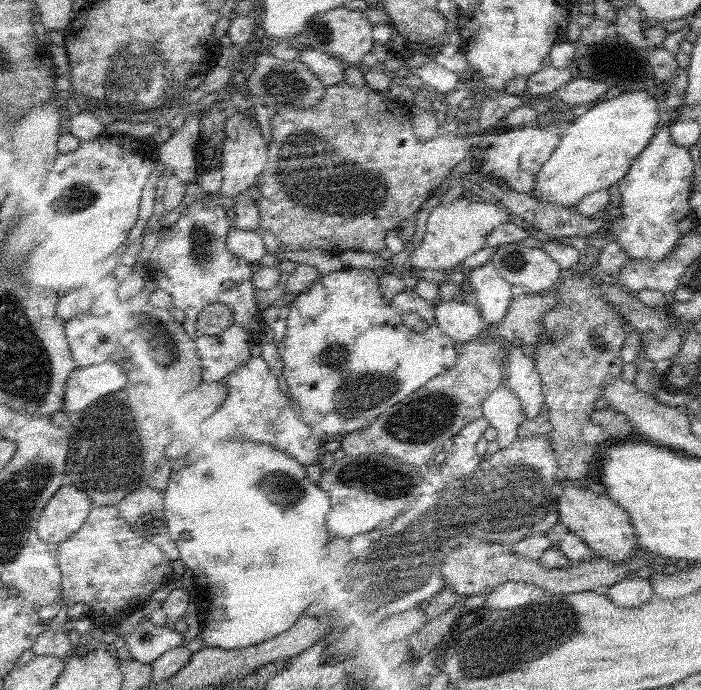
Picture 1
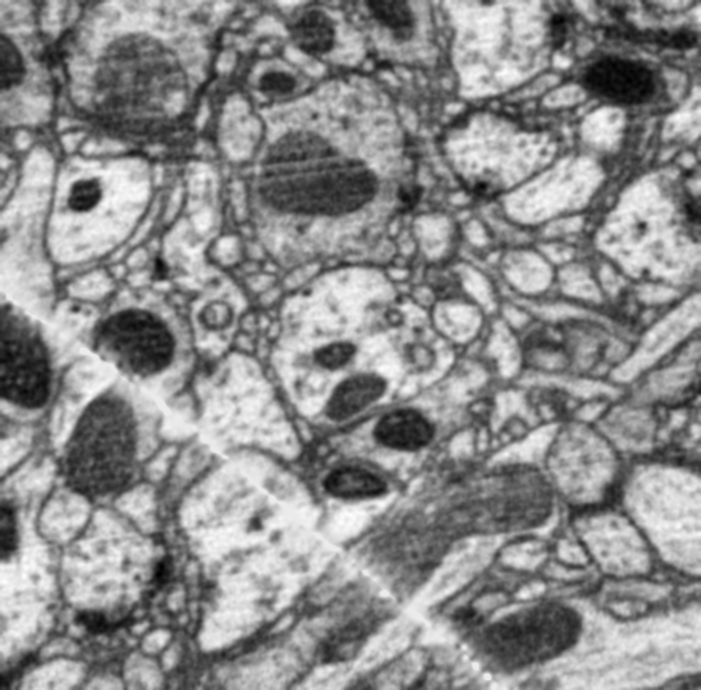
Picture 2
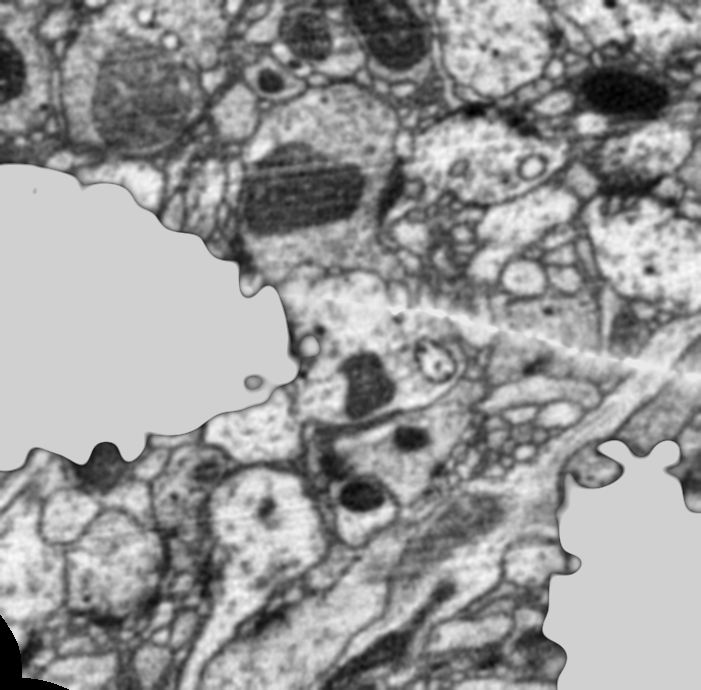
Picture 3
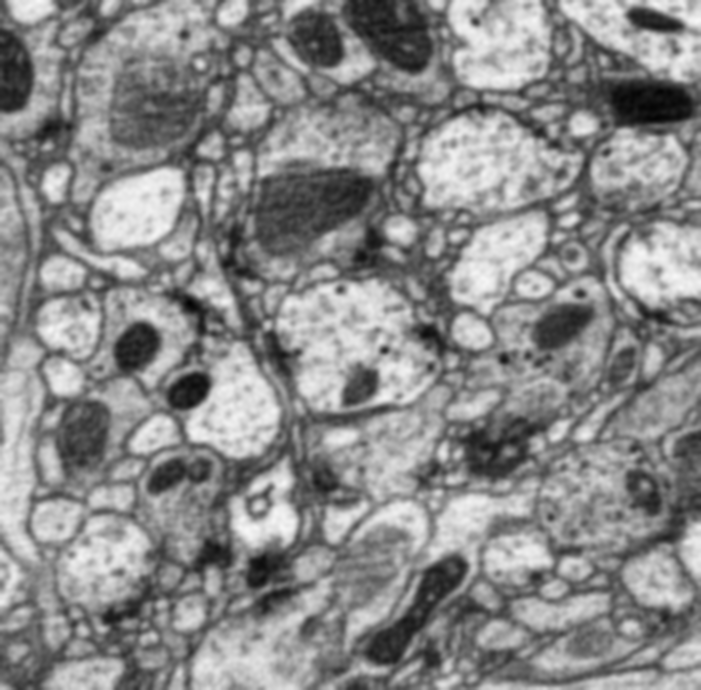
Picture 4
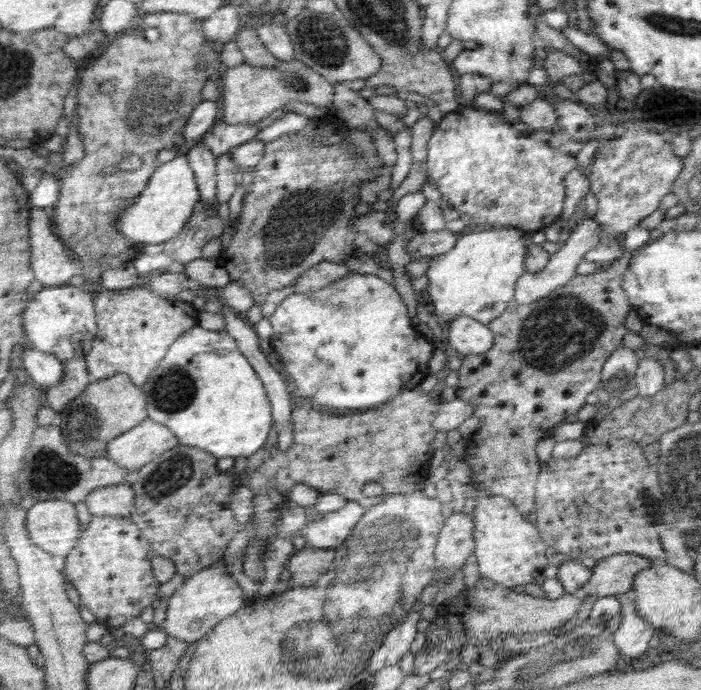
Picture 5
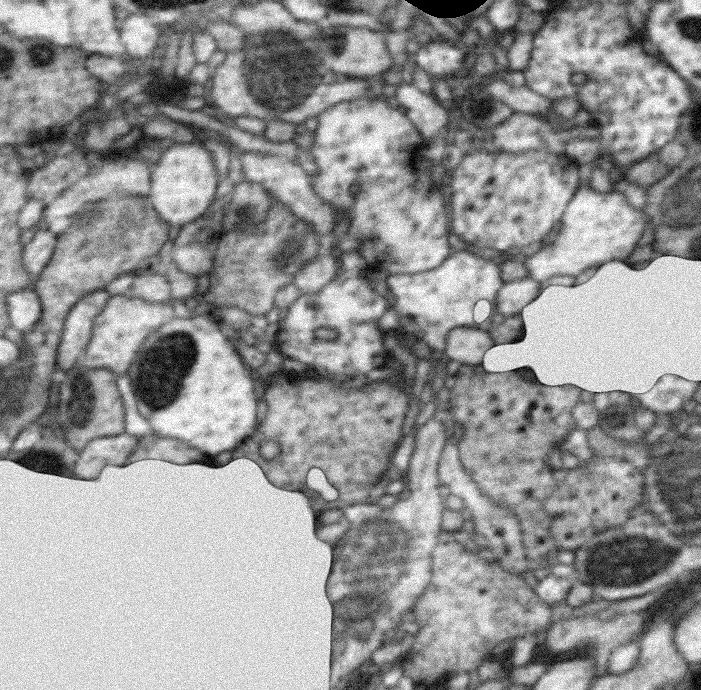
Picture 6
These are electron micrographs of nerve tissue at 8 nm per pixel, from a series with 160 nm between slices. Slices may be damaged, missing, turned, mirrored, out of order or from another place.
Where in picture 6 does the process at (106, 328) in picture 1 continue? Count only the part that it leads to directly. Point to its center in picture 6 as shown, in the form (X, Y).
(25, 307)

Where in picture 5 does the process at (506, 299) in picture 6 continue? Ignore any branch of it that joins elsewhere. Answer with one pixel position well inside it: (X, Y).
(560, 270)

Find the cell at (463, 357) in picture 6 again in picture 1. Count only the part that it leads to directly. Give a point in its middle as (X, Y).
(458, 319)

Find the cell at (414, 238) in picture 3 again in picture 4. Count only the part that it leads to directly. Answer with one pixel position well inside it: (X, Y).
(402, 230)

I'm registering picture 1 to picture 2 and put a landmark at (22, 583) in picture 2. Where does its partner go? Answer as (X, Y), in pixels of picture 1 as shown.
(19, 584)

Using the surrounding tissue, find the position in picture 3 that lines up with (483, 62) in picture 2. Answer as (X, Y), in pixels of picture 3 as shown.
(480, 66)

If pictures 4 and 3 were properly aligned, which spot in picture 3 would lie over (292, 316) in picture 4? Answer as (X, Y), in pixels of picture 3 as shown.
(302, 314)

